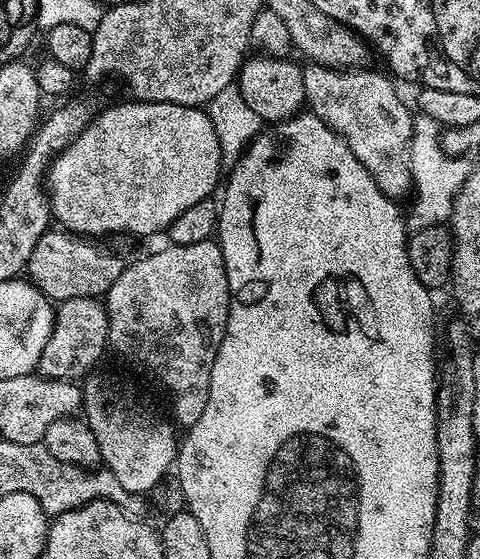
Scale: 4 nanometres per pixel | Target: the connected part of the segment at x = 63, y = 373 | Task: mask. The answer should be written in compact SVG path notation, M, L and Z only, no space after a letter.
M96 297L68 299L55 308L52 335L48 335L48 343L44 343L37 372L54 381L77 382L93 370L90 368L101 359L102 352L107 352L107 349L108 319L105 304Z

